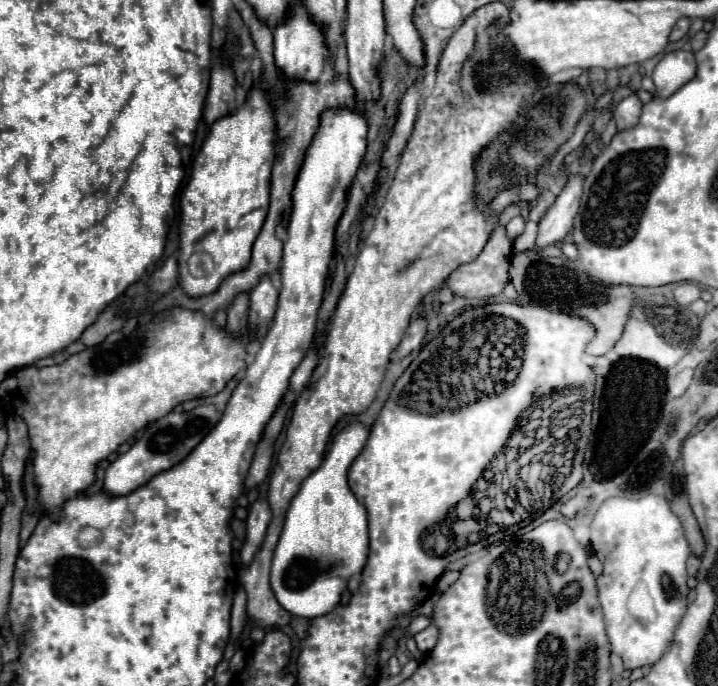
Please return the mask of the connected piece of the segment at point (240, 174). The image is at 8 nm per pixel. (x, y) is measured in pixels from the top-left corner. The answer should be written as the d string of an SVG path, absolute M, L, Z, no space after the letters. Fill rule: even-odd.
M259 88L249 90L245 104L233 116L219 118L211 126L211 132L193 162L191 178L179 198L181 220L179 220L177 262L179 262L179 286L187 296L197 298L215 292L217 284L221 284L225 276L241 272L241 268L249 264L253 240L257 238L257 232L261 230L261 224L265 222L269 208L269 176L275 160L273 142L275 142L273 110L269 106L267 92Z

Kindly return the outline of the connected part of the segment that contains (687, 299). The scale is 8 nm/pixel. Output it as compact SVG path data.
M683 282L683 284L679 284L679 286L673 290L673 294L675 294L675 300L677 300L681 306L687 306L687 304L695 302L695 300L701 296L701 290L699 290L695 284Z

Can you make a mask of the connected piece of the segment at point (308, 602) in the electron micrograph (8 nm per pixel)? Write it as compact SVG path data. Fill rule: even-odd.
M353 422L333 440L323 464L311 472L289 504L285 526L273 552L271 588L279 604L293 616L317 618L339 606L351 576L361 574L367 562L367 510L357 502L347 484L347 470L361 452L369 428Z

